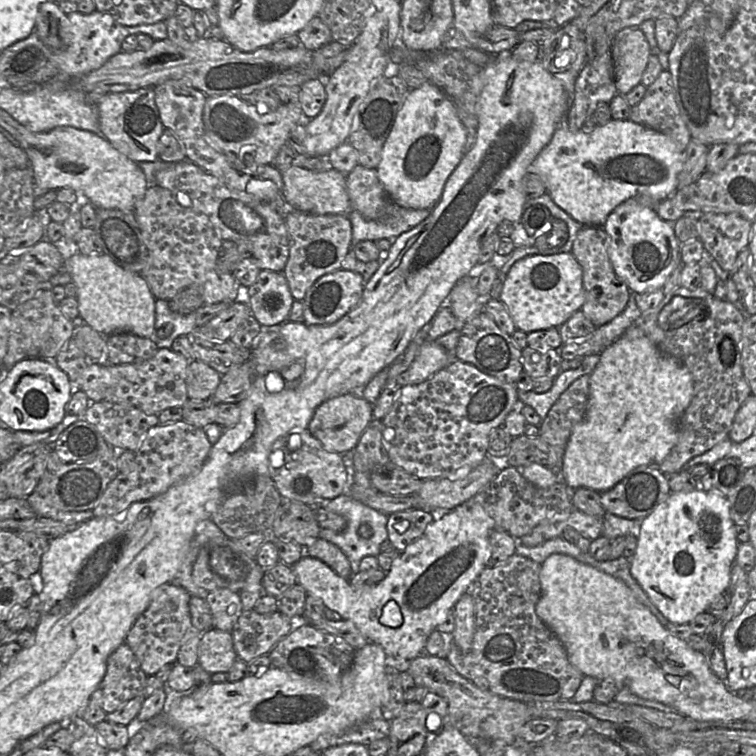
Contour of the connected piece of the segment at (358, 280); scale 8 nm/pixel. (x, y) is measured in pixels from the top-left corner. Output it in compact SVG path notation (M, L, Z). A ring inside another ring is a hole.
M342 268L323 275L307 291L302 301L304 323L336 323L359 304L365 285L359 273Z

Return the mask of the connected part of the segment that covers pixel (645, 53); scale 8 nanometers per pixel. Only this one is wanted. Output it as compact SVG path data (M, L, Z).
M639 27L625 28L615 34L611 55L618 94L626 95L641 83L651 54L649 43Z

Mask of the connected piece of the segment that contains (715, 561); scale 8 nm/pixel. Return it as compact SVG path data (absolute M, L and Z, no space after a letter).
M717 489L709 491L694 490L690 492L670 492L669 496L659 504L649 515L640 519L638 543L635 554L631 559L630 572L634 579L639 583L648 597L658 608L658 610L666 617L669 622L676 624L688 624L698 614L708 610L710 604L720 595L726 593L731 581L731 571L736 563L736 554L738 548L738 540L736 537L735 523L730 517L730 505L727 496Z

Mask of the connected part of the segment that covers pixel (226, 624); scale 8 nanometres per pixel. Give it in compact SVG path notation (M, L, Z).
M219 588L209 592L205 600L212 613L212 628L232 632L244 611L240 594L226 588Z

